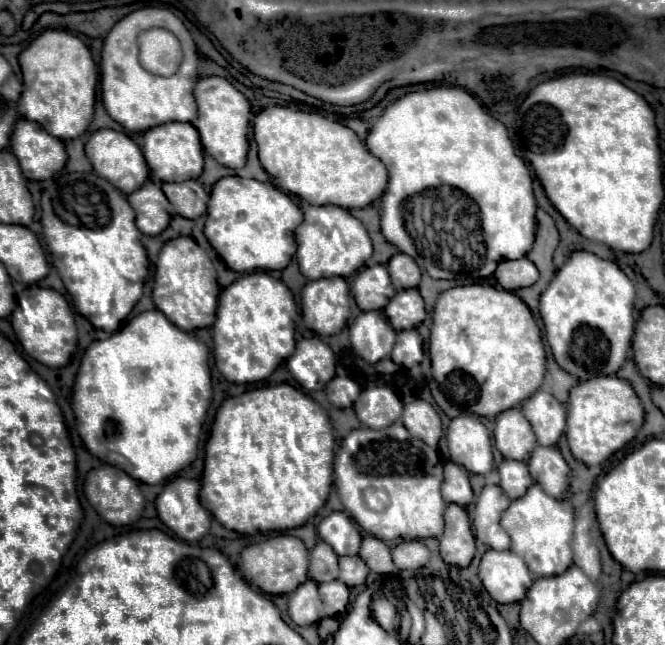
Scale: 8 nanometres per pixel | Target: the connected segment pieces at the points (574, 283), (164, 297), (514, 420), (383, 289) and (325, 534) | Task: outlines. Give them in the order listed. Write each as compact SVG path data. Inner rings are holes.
M579 250L559 268L541 294L539 312L557 364L579 380L615 374L627 360L633 338L635 286L615 262Z
M177 236L163 244L155 270L153 302L175 326L185 332L211 326L215 320L219 284L217 272L213 268L207 252L189 236Z
M509 408L495 418L495 448L511 460L529 460L529 452L535 448L535 436L529 428L525 416L521 416L519 408Z
M365 266L353 280L351 294L361 310L383 310L395 290L385 266Z
M331 512L321 520L317 530L321 540L325 540L339 556L355 556L359 552L361 534L345 512Z

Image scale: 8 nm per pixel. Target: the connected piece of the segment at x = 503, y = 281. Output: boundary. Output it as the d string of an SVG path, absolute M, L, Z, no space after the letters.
M521 258L521 260L503 260L497 266L497 270L495 270L495 278L497 278L497 282L505 290L513 292L513 290L519 290L519 288L535 284L537 278L539 278L539 270L527 258Z

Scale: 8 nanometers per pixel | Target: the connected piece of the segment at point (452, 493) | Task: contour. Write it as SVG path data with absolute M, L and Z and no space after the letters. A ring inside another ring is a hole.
M447 462L445 464L445 480L443 480L443 486L441 486L441 494L443 494L443 500L447 504L455 502L455 504L467 506L469 502L473 502L471 486L469 486L469 480L467 480L467 470L453 464L453 462Z

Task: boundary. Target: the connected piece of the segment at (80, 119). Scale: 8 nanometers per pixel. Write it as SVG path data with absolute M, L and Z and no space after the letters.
M45 30L19 54L19 66L23 72L23 94L17 104L19 114L41 124L59 140L85 134L93 120L97 84L97 66L89 48L69 32Z

